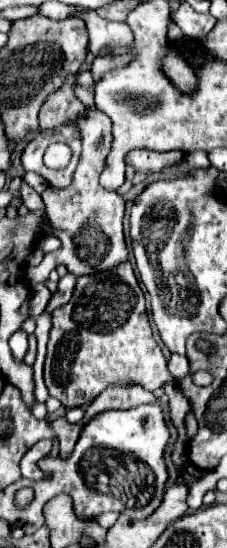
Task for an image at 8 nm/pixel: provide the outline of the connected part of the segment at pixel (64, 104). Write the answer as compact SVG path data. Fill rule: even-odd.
M72 81L64 83L60 91L48 103L44 103L44 111L40 111L40 129L50 131L60 125L76 125L82 137L82 155L72 177L72 183L60 191L44 191L42 201L46 205L46 215L52 225L52 235L60 239L62 247L44 255L42 263L36 267L28 267L26 275L32 285L44 283L56 265L66 265L66 269L80 275L94 275L116 269L120 263L128 261L124 233L122 233L122 217L124 217L124 199L116 191L108 191L100 185L100 173L106 167L106 159L112 147L112 121L108 115L98 111L96 107L86 107L72 91Z

